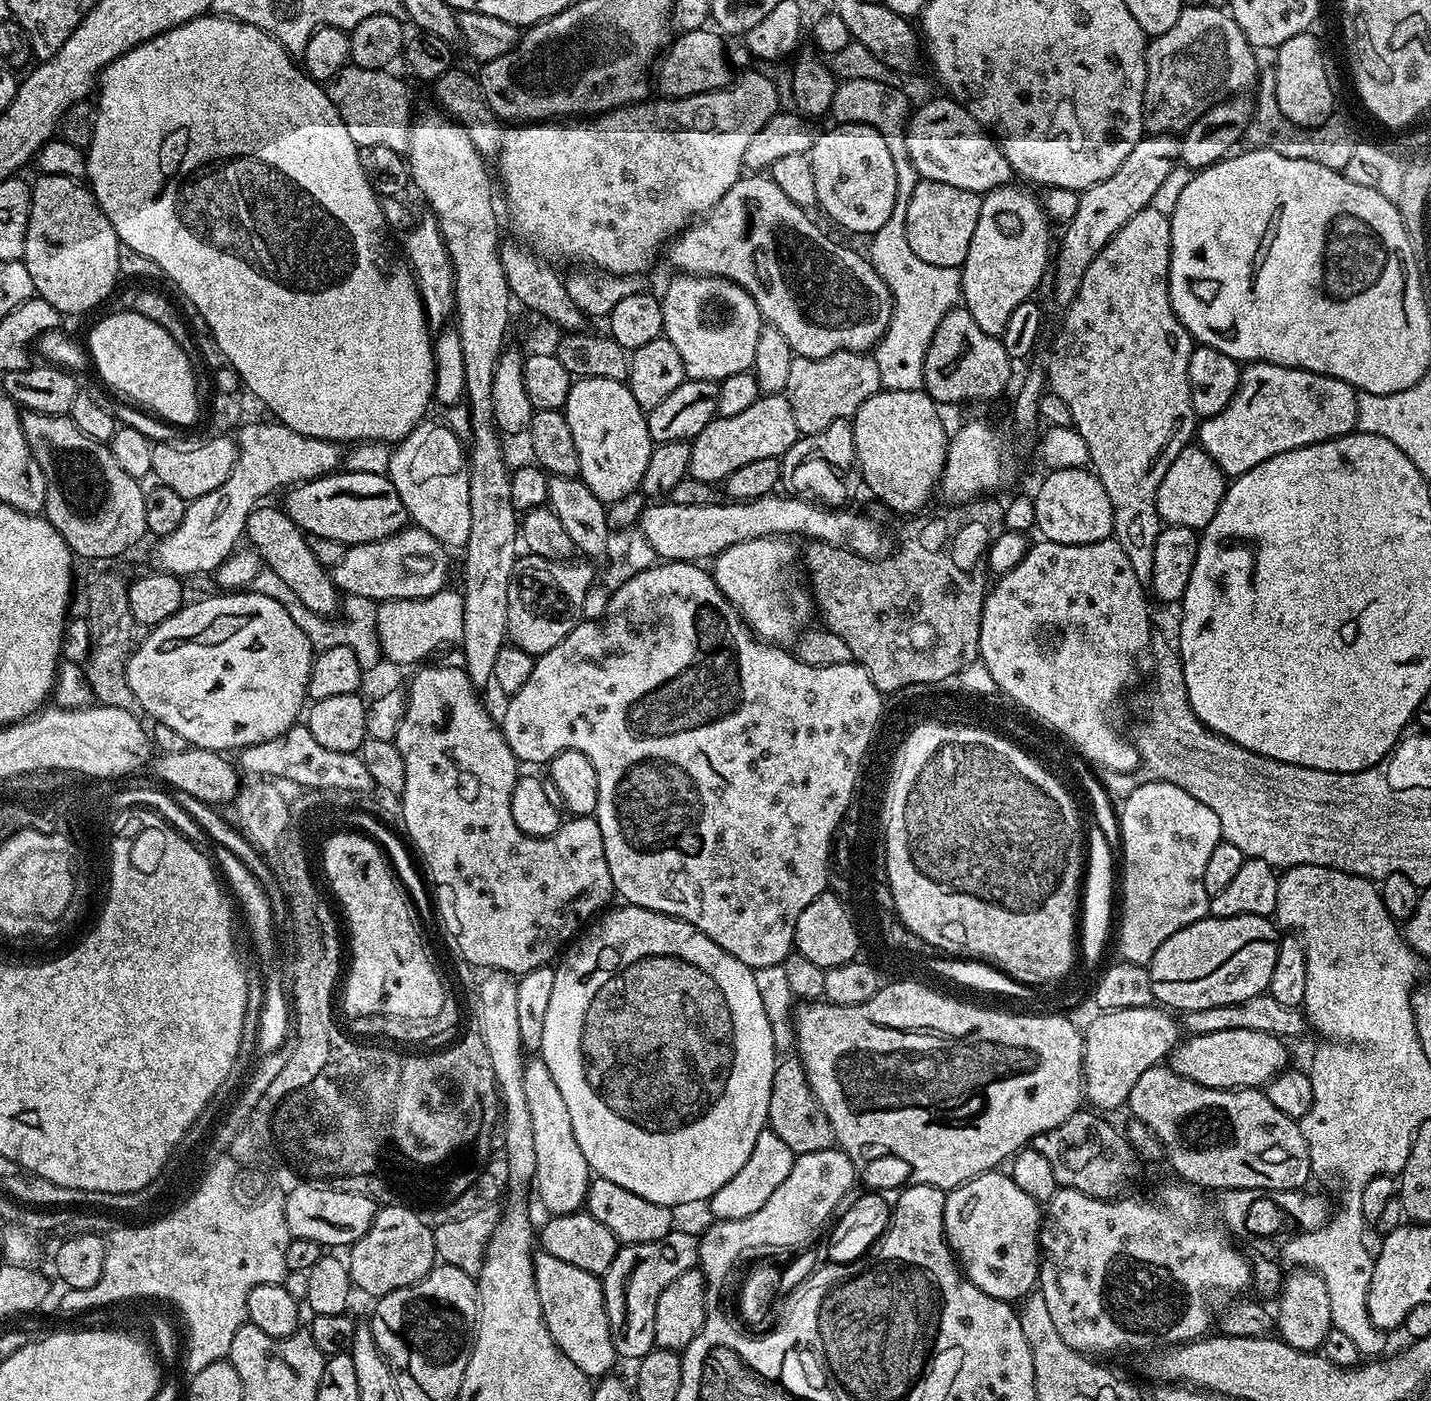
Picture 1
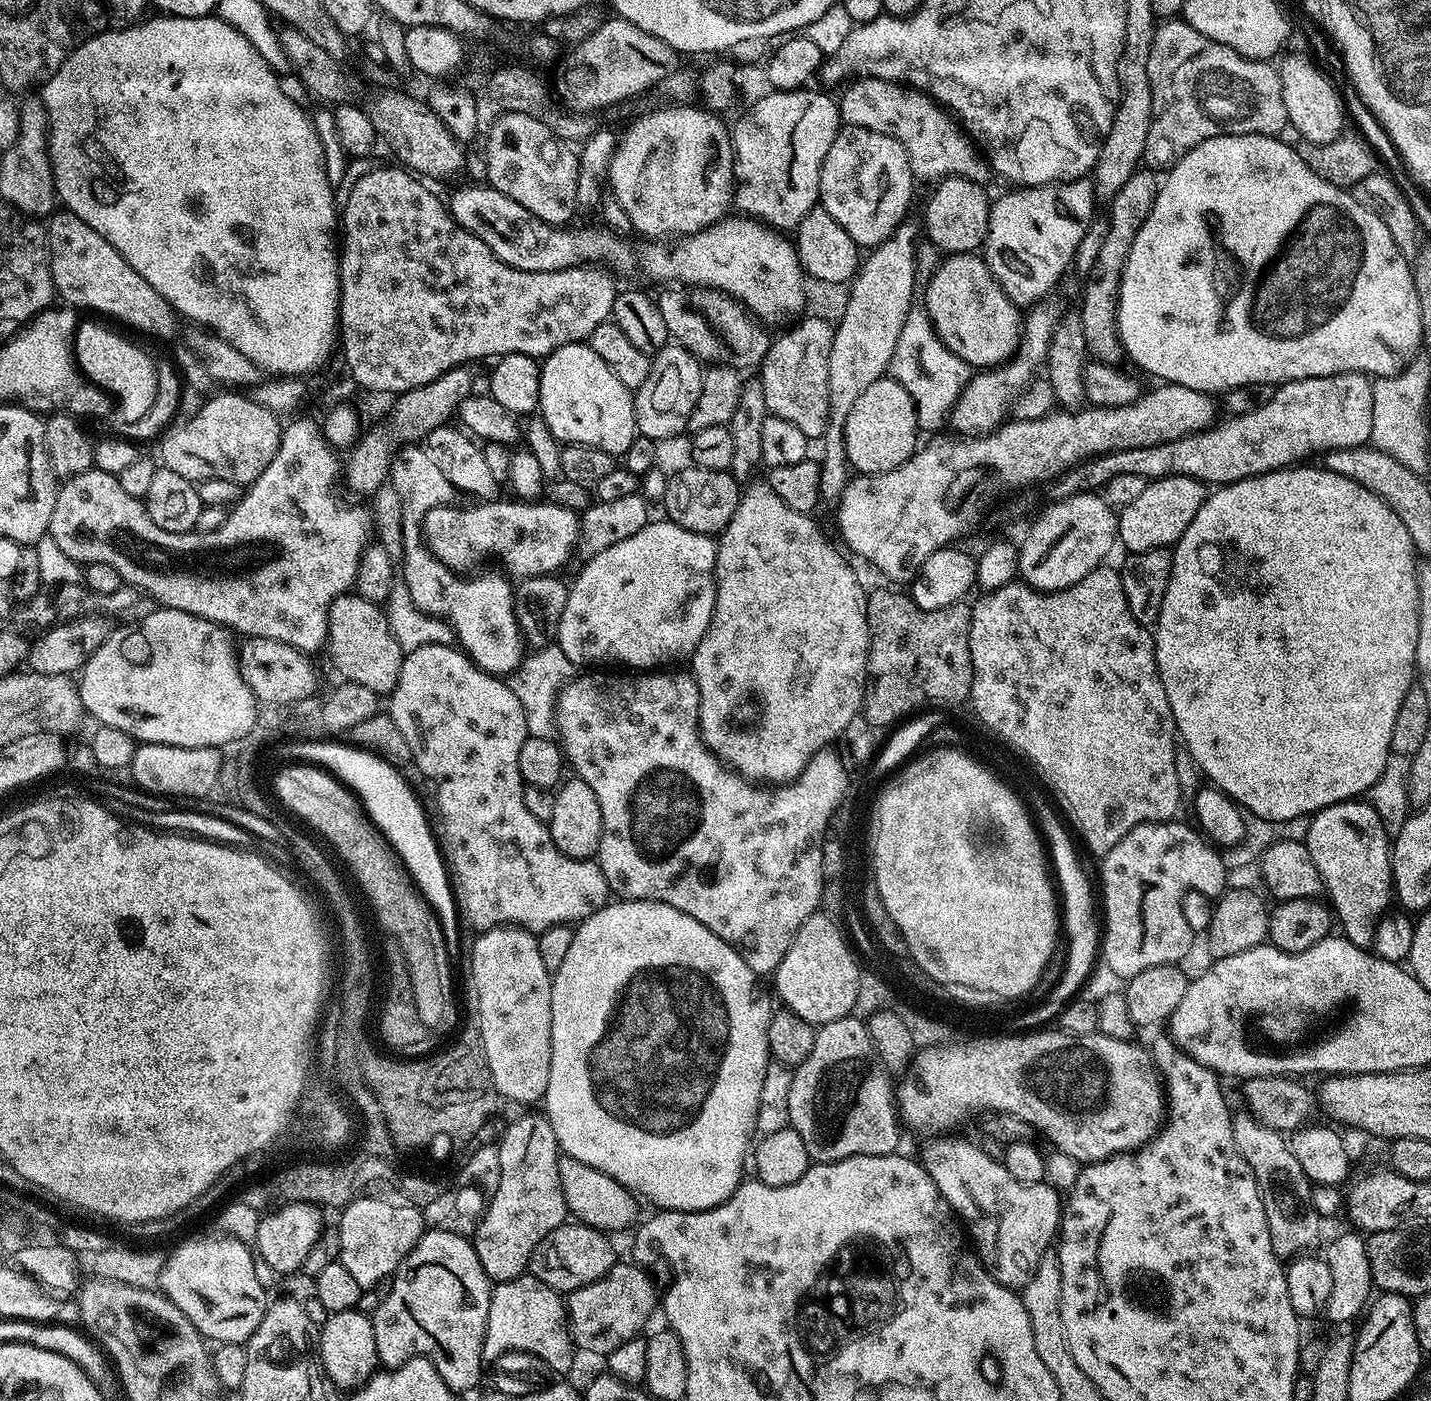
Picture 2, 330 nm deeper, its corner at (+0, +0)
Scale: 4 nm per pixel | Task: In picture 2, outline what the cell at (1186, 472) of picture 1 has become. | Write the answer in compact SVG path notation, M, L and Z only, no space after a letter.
M1164 476L1160 480L1151 481L1135 502L1130 502L1130 506L1119 509L1119 543L1124 543L1129 553L1175 545L1176 541L1182 538L1186 526L1194 522L1194 514L1198 514L1198 510L1209 495L1209 485L1189 476Z

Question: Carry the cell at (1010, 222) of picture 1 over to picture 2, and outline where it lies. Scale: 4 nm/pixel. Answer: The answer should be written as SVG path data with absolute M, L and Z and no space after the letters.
M1088 178L1039 186L1020 186L1012 191L1016 192L1008 192L991 201L988 239L982 245L982 255L1012 303L1017 306L1031 306L1043 301L1047 297L1044 295L1063 278L1064 271L1073 267L1082 234L1086 234L1086 230L1092 225L1092 211L1098 205L1098 197L1093 181Z

